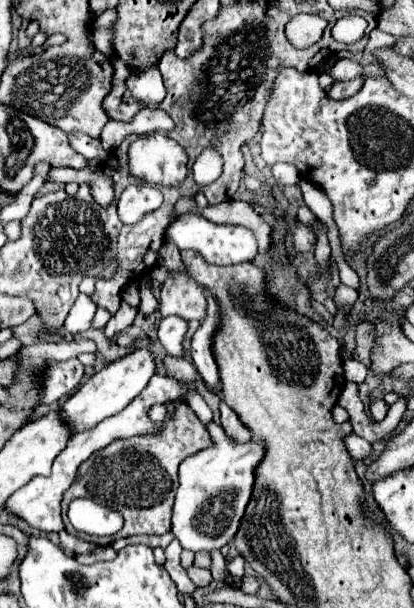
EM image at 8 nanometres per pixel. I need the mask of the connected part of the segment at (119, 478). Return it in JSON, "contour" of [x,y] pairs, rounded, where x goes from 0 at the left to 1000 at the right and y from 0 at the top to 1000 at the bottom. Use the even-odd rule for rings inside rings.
{"contour":[[[440,671],[440,678],[430,678],[430,684],[420,684],[420,691],[411,691],[411,697],[401,697],[401,704],[391,704],[391,711],[382,717],[324,717],[314,724],[285,724],[275,730],[266,730],[256,740],[232,743],[232,750],[217,750],[217,757],[208,757],[193,770],[188,770],[188,783],[179,789],[179,796],[159,806],[155,822],[150,822],[150,852],[155,852],[155,865],[159,875],[169,875],[169,859],[164,859],[164,829],[179,819],[217,819],[246,832],[261,832],[280,842],[290,842],[300,849],[300,865],[290,875],[275,878],[275,885],[304,885],[304,882],[329,882],[329,878],[396,878],[411,872],[411,852],[415,852],[415,832],[420,832],[420,816],[430,806],[430,766],[444,753],[454,753],[459,747],[473,747],[493,737],[502,737],[512,730],[502,707],[478,697],[478,688],[469,684],[469,678],[459,678],[459,671]]]}

